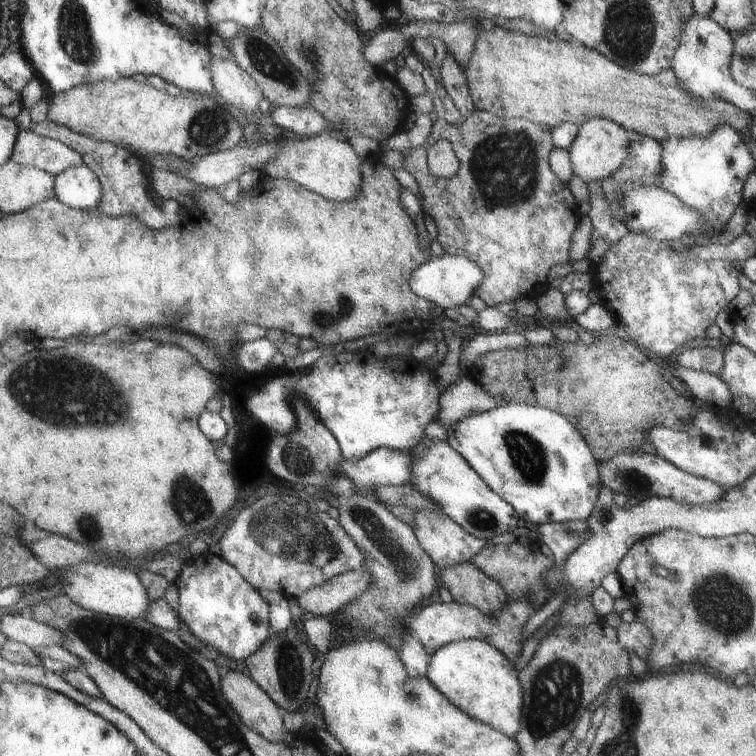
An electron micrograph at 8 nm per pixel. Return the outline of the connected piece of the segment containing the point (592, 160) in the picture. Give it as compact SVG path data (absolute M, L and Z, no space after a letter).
M595 118L595 120L589 120L587 124L583 124L575 142L567 150L571 168L573 168L573 176L581 178L585 184L607 180L607 176L611 176L619 168L623 158L627 156L629 136L631 136L631 132L627 132L627 130L619 128L615 122L609 122L603 118Z

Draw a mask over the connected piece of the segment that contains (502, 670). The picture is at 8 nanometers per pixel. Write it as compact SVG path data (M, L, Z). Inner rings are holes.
M477 638L455 640L435 650L427 670L427 678L455 704L459 704L471 716L493 724L497 730L505 732L511 738L517 736L525 716L525 696L519 674L521 672L515 670L513 662L501 650L497 650L487 640Z

